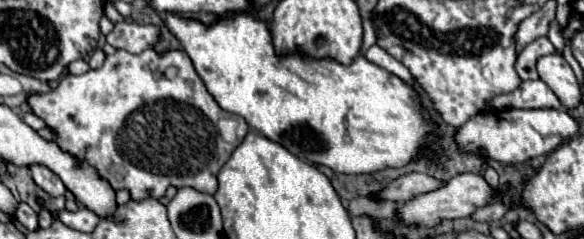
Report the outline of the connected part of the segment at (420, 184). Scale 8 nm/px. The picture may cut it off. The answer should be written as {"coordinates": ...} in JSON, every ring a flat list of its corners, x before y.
{"coordinates":[[404,174,400,178,396,178,394,182,390,182,388,186,384,186,376,198,378,200,392,200,392,202,406,202,410,198,414,198,416,194,422,194,422,192,430,192,430,190,436,190,440,188,444,182,428,176,428,174]]}

